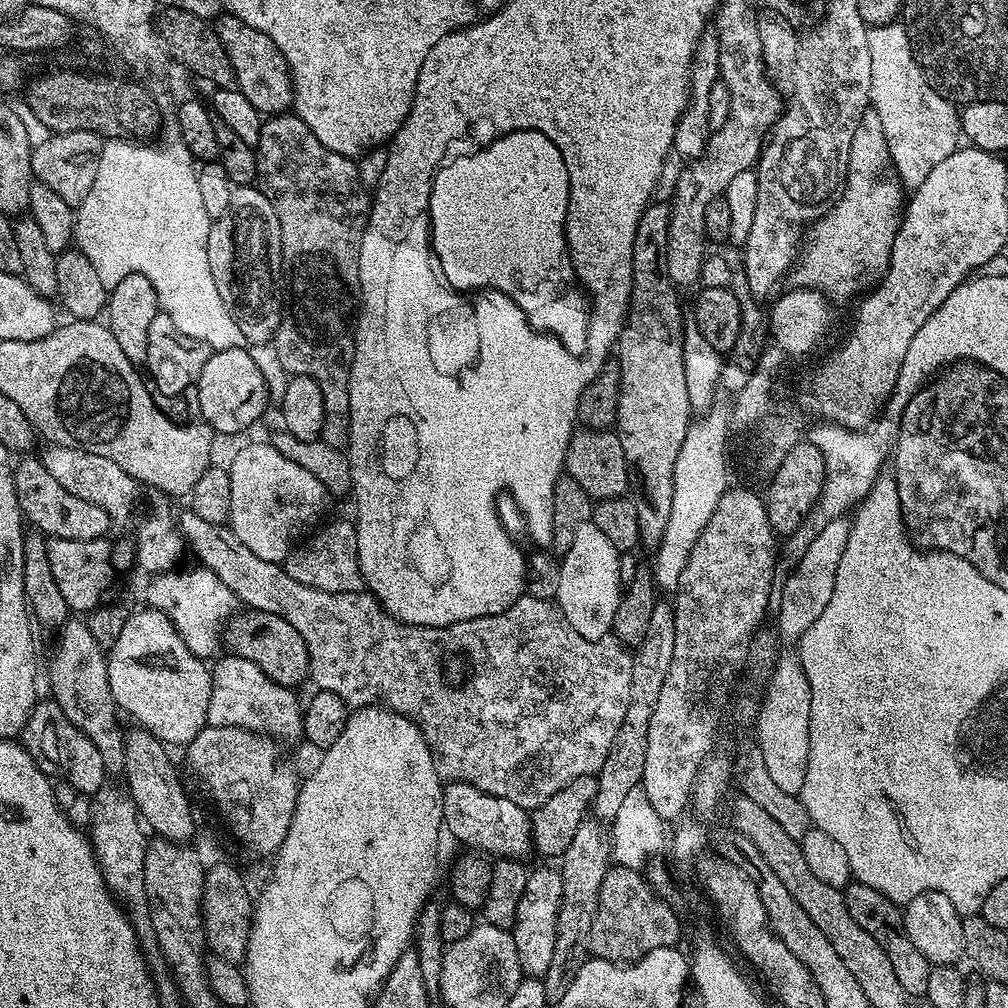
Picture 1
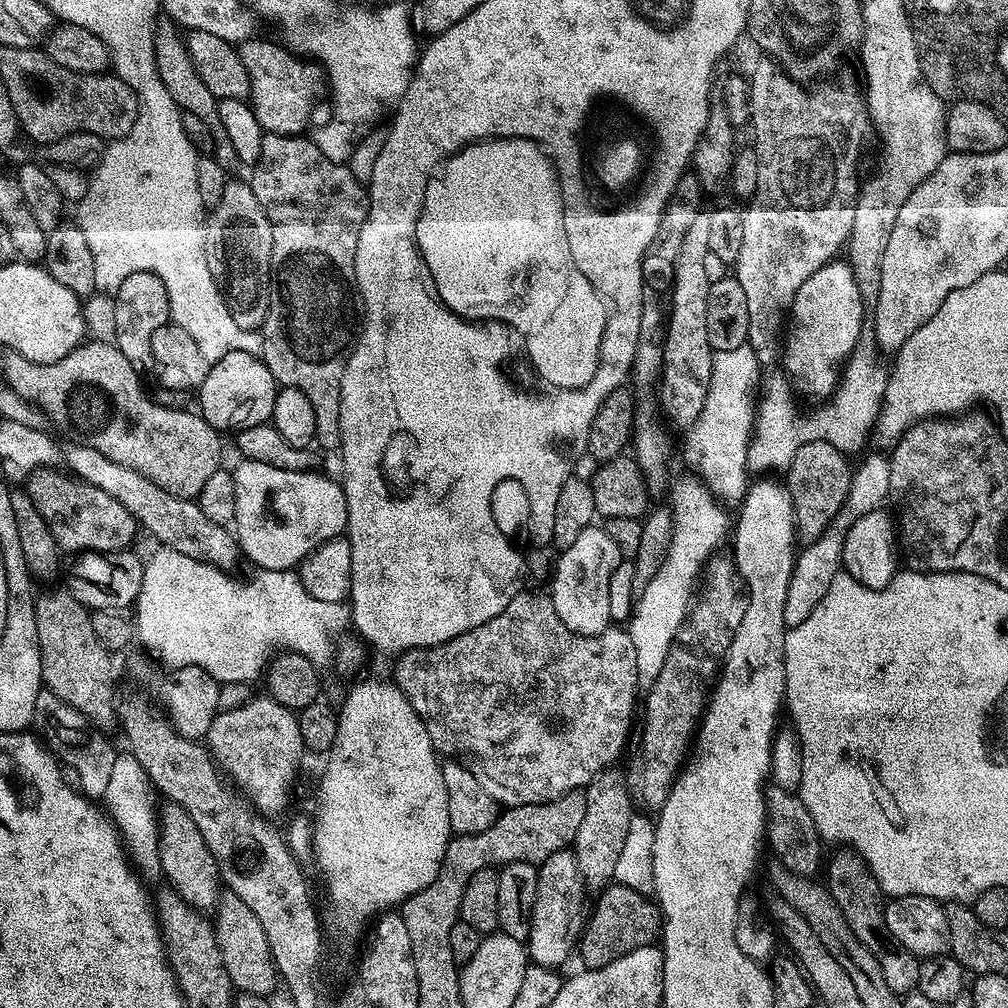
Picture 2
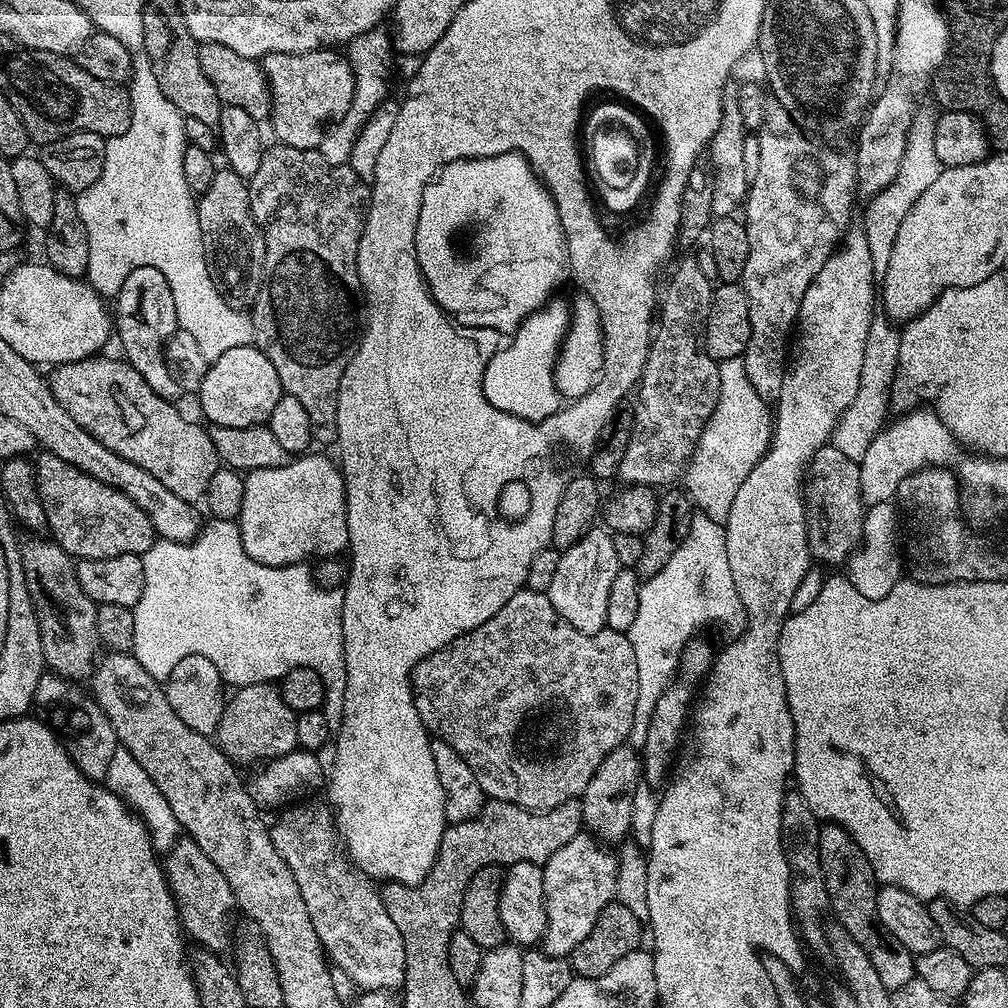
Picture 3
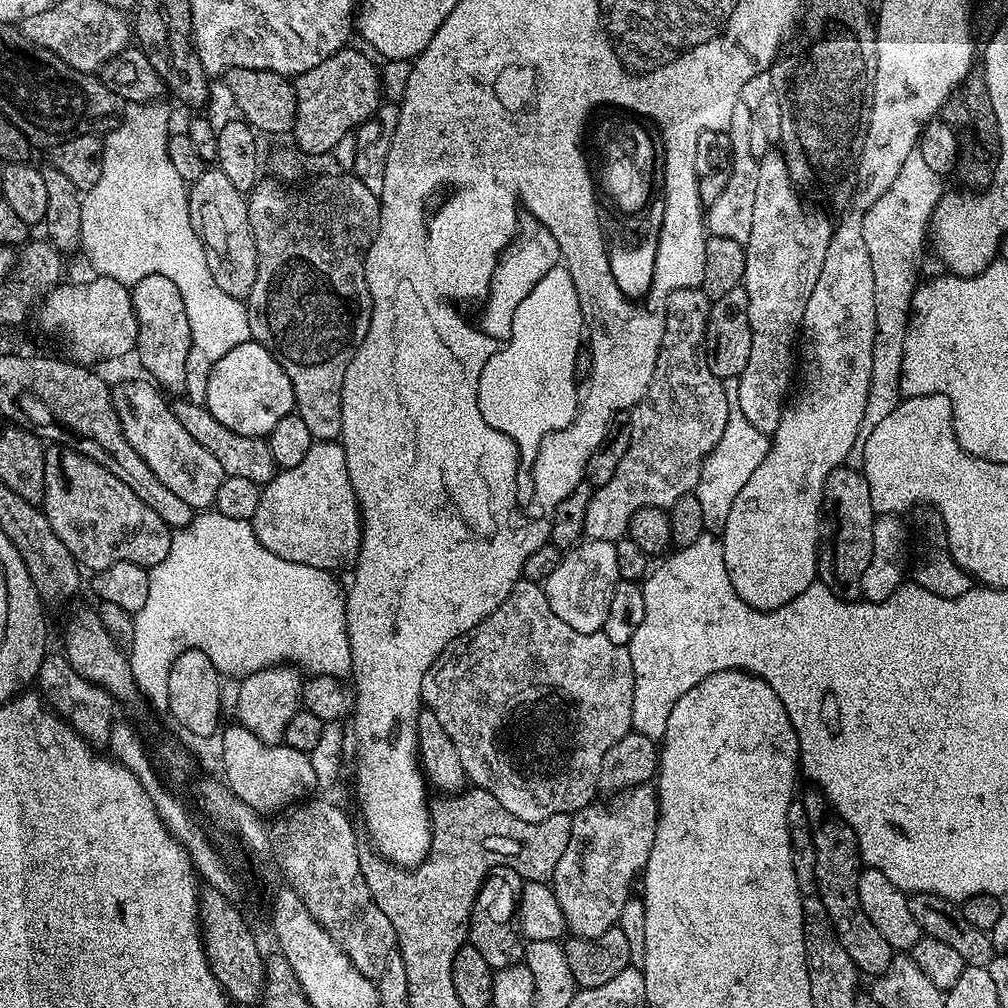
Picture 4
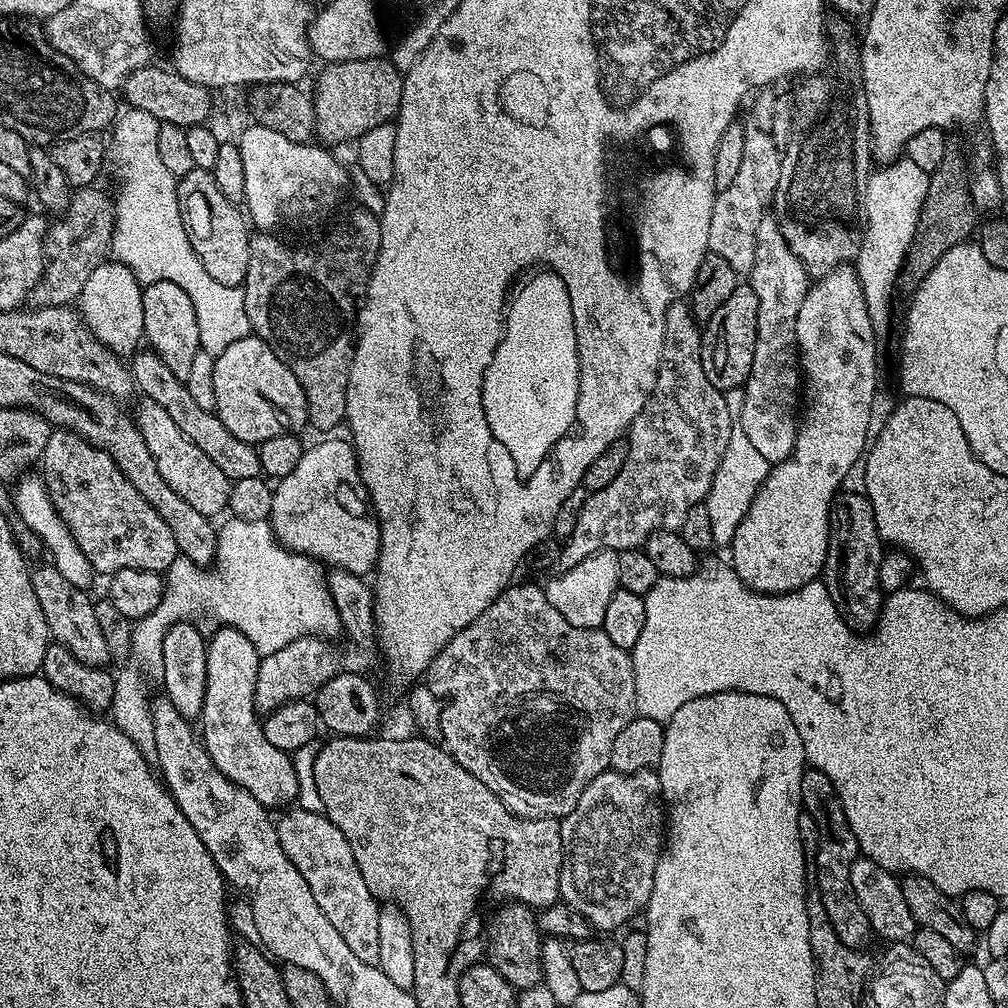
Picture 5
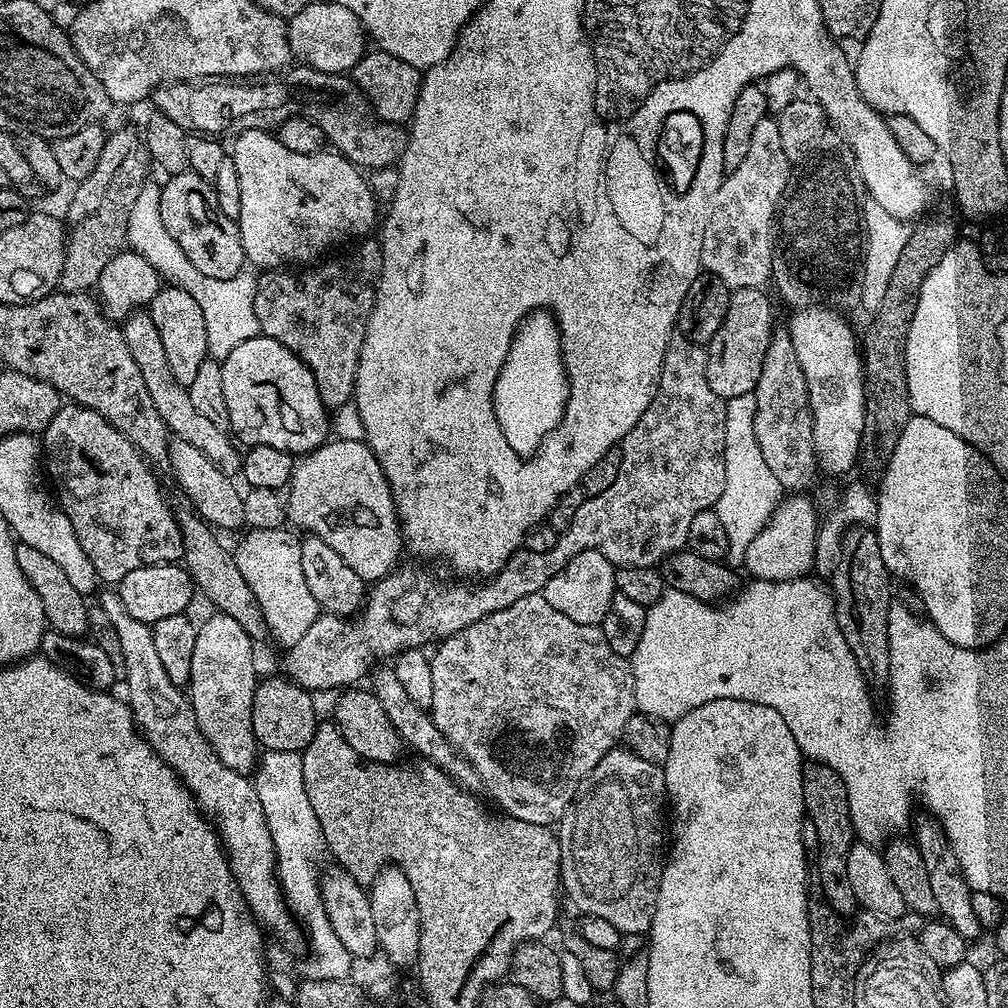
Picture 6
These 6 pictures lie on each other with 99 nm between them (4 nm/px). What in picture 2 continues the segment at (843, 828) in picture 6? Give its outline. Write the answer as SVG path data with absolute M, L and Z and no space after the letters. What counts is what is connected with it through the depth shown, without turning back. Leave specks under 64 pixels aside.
M836 850L832 861L829 864L827 861L826 872L827 868L826 887L830 890L834 902L838 902L846 923L849 924L850 930L854 930L858 942L862 942L862 946L866 946L866 950L870 950L870 954L878 958L878 966L882 966L882 975L886 977L890 990L901 994L917 991L921 957L906 950L906 946L902 946L902 942L898 942L898 938L890 934L890 926L886 926L884 917L886 897L866 862L856 852Z

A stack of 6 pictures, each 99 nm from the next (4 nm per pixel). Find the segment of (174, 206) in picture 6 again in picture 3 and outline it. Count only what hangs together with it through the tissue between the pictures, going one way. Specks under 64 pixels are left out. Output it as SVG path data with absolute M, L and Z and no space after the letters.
M227 166L221 167L214 174L210 190L199 193L196 213L200 219L204 257L210 278L214 278L214 286L218 286L222 298L226 298L230 306L241 310L251 309L264 284L266 242L260 223L252 217L248 181L231 172Z

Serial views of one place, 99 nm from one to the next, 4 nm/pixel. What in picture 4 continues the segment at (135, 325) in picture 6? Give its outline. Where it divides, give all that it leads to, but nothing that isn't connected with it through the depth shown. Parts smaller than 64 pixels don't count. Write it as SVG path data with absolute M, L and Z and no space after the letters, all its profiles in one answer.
M187 398L177 400L180 401L172 404L172 412L178 418L178 422L182 422L182 427L190 434L190 438L194 438L194 442L206 446L206 450L210 450L210 454L218 458L225 476L246 478L249 482L261 486L269 484L276 477L278 469L274 462L274 454L270 454L270 446L265 437L234 434L234 430L226 430L226 426L222 426L222 422L218 422L218 418L214 418L214 414L210 414L210 410L204 404L195 404Z

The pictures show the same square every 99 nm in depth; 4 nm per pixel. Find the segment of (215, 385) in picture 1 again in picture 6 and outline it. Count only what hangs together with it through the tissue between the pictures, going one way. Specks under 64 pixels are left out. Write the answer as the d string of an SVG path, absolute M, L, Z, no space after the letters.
M263 334L250 338L230 350L220 369L228 423L237 441L245 440L248 446L275 446L300 458L329 439L330 412L318 394L314 374L282 342Z

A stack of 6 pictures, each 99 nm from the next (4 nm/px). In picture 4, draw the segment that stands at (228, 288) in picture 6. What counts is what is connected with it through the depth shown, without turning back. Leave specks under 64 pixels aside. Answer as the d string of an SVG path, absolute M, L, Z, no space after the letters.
M163 103L128 104L124 110L124 119L117 128L103 137L104 153L102 154L102 178L83 193L82 238L80 248L86 259L92 263L92 272L97 276L114 278L129 286L137 284L150 274L162 274L178 286L182 302L186 302L186 319L190 321L192 347L203 350L206 358L214 362L222 354L230 354L234 346L242 346L252 339L248 305L241 297L228 296L214 282L210 266L206 262L206 250L196 231L192 211L188 208L189 185L178 178L174 162L170 162L168 153L168 112Z

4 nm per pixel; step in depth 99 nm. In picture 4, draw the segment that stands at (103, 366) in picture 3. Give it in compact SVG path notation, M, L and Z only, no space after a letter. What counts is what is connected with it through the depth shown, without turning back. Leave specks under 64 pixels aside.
M143 379L124 380L112 388L112 405L126 434L126 442L130 442L130 446L142 454L142 459L150 470L154 470L158 482L178 494L182 502L194 510L211 509L216 503L218 486L222 486L225 478L218 458L214 458L206 446L190 438L182 422L178 422L173 414L172 404L164 401L165 393L151 379Z

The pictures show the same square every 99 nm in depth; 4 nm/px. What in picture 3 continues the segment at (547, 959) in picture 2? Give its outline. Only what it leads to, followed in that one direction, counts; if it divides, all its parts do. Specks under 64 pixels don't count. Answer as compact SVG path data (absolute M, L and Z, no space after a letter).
M581 830L542 865L546 898L546 934L542 948L549 955L571 957L572 951L586 939L586 934L594 930L598 914L602 914L606 905L615 901L620 861L617 853L608 848L611 847L607 843Z

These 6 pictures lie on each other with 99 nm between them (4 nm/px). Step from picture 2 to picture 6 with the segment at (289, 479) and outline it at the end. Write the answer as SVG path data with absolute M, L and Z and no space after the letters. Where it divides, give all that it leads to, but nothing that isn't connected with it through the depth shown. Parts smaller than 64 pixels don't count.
M332 438L322 447L307 453L293 467L292 479L288 481L286 516L298 527L305 528L305 533L322 538L326 546L331 546L337 554L342 554L346 566L350 566L350 570L354 570L354 574L358 574L358 578L365 582L383 580L401 563L400 551L403 553L406 545L402 539L392 491L378 458L368 449L364 440L350 442Z

